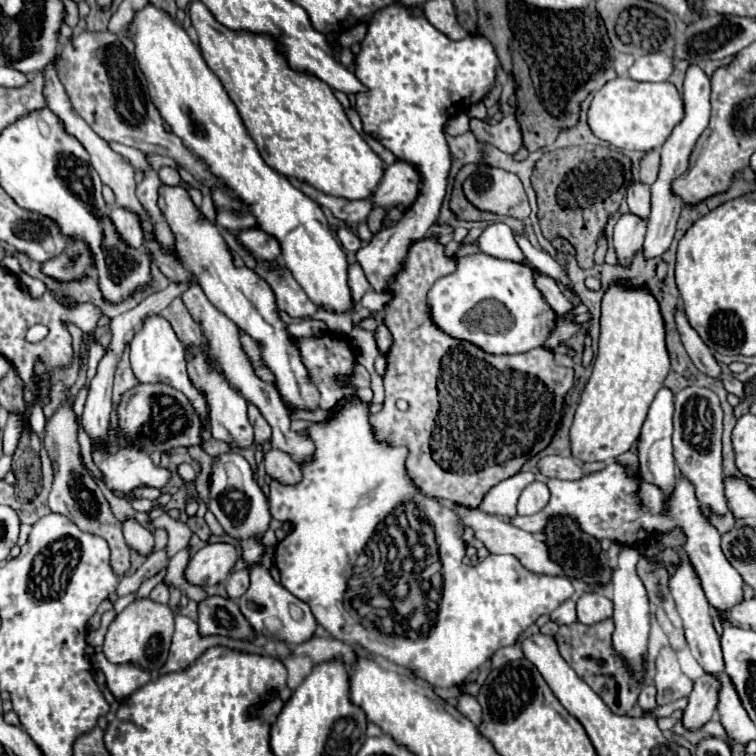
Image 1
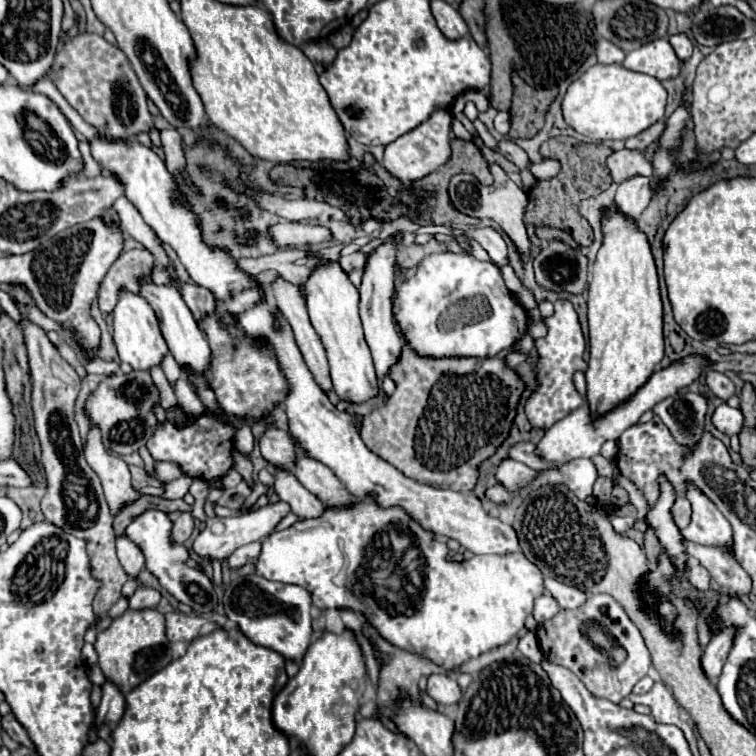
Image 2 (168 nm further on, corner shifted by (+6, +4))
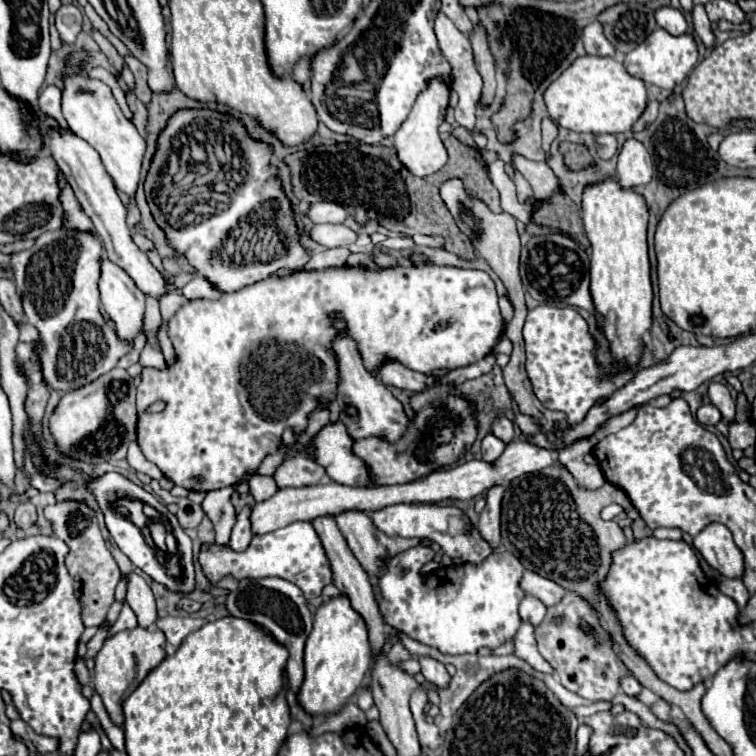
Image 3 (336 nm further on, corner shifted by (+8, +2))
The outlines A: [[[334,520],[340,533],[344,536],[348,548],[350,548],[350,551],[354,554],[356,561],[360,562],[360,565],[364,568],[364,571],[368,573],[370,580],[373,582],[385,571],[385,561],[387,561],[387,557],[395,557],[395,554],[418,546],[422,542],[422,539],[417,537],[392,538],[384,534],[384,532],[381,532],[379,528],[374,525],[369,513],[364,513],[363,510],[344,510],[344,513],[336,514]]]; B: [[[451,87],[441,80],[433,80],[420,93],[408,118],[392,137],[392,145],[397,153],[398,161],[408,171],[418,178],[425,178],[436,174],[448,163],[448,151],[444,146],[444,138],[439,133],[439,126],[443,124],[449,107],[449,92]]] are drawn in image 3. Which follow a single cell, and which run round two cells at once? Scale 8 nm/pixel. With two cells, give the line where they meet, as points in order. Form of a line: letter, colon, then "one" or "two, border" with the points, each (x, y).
A: one
B: one

